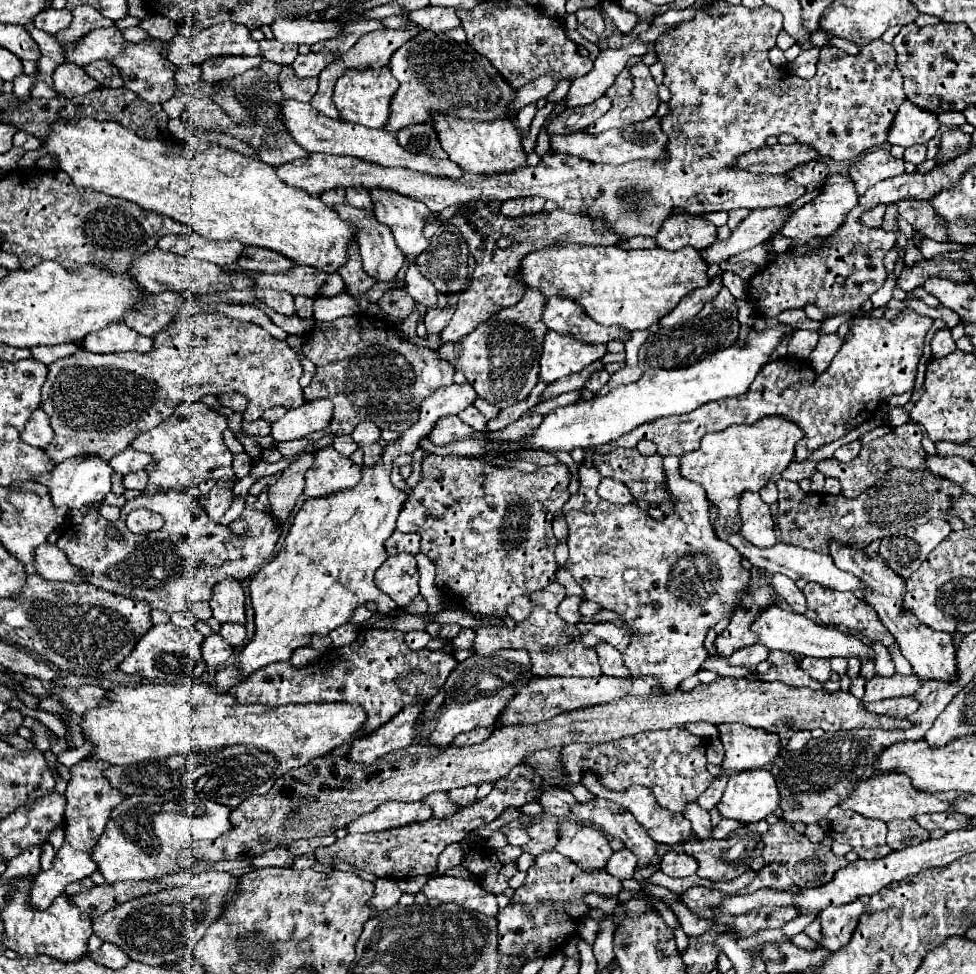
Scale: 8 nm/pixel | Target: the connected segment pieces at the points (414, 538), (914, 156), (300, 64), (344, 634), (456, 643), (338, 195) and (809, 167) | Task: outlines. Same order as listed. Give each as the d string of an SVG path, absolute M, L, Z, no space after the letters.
M395 530L391 534L389 540L385 540L385 550L389 556L395 556L399 552L409 552L409 554L417 554L419 552L419 534L413 534L413 532L399 532Z
M925 144L909 146L905 150L905 160L907 162L913 162L913 164L921 164L921 162L925 162L925 152L927 152L927 146Z
M309 52L305 56L297 56L295 62L291 64L295 74L299 78L309 78L309 76L319 76L319 72L329 66L331 62L337 60L339 54L321 54L321 52Z
M347 623L329 633L332 645L335 648L343 647L354 642L358 636L358 629L353 624Z
M461 628L461 632L451 640L451 644L453 644L455 650L471 650L473 638L475 638L473 628Z
M335 188L335 190L327 190L321 194L323 202L329 206L329 208L335 208L337 204L345 204L345 190L343 188Z
M813 160L813 162L807 162L807 164L799 166L797 170L791 170L789 174L797 184L809 186L809 184L825 180L829 176L829 166L823 160Z

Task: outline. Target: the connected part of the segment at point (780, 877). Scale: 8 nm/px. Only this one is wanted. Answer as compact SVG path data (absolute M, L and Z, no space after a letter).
M773 862L773 864L767 864L761 868L761 876L757 876L745 890L741 892L755 892L757 888L775 888L775 890L797 890L797 886L793 884L793 880L787 876L787 870L785 866Z

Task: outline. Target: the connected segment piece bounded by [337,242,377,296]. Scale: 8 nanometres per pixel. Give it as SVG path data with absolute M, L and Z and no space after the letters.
M353 242L353 246L349 246L349 262L345 266L341 266L341 270L337 270L341 274L341 278L347 284L349 294L359 296L363 292L367 292L369 288L373 288L377 282L373 282L373 278L369 278L361 266L361 256L359 256L359 246L357 242Z

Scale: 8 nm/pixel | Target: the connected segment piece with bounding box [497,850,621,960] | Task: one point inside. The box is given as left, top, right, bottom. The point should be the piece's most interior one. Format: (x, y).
(531, 925)

